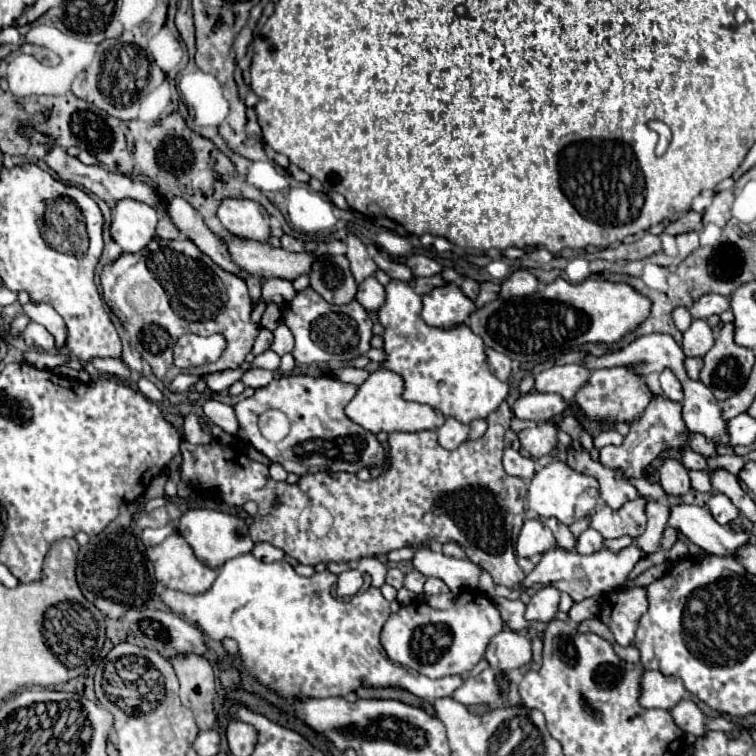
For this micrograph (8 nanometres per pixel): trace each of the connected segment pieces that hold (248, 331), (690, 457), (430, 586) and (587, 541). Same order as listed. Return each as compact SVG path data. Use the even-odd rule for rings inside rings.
M156 239L150 245L150 269L146 253L124 253L118 257L118 261L102 269L100 283L106 305L114 311L114 315L130 333L130 345L144 357L144 361L148 361L154 375L166 387L178 373L208 375L226 369L238 369L244 363L244 357L252 351L252 345L262 329L260 323L254 323L250 317L254 303L248 295L244 279L220 269L188 239ZM210 319L218 319L218 333L226 339L226 349L222 357L216 363L210 363L208 369L180 371L172 361L174 343L186 333L214 333L216 321Z
M682 451L680 455L682 455L682 463L686 469L700 469L700 471L708 469L708 463L702 455L698 455L694 451Z
M430 577L430 579L424 583L422 595L424 595L424 597L430 597L430 595L438 595L438 593L448 593L448 587L444 587L444 581L442 581L442 579Z
M586 529L580 537L578 537L578 545L576 551L582 555L592 555L596 551L600 551L604 547L604 537L596 531L596 529Z

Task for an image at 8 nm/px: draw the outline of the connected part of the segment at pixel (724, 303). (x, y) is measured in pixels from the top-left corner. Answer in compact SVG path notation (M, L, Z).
M710 293L710 295L702 295L690 307L690 313L696 319L708 319L710 315L714 315L714 313L720 315L726 309L730 309L730 297L724 297L724 295L718 295L718 293Z

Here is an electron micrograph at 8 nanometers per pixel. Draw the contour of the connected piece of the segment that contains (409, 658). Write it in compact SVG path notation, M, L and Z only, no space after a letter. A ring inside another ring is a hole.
M466 589L446 611L432 609L424 601L400 607L400 611L392 613L384 623L380 643L392 661L430 679L440 679L468 673L484 657L488 641L502 629L504 621L496 605L480 589Z

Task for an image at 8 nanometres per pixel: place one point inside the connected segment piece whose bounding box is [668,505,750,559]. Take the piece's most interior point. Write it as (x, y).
(695, 522)

